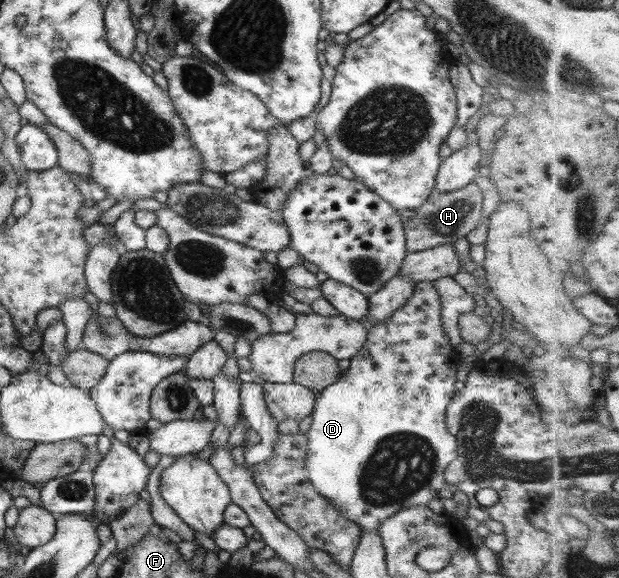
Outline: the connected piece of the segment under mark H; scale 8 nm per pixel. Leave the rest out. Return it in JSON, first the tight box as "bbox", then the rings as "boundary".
{"bbox":[402,182,484,254],"boundary":[[[474,182],[447,193],[432,192],[411,217],[402,219],[406,254],[453,243],[456,238],[467,235],[484,221],[481,215],[482,200],[483,194]]]}

